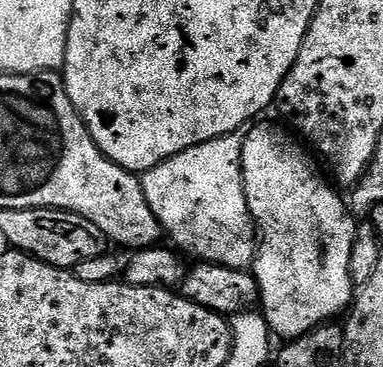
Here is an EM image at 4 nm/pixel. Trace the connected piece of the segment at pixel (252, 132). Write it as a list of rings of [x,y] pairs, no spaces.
[[[262,123],[251,124],[249,128],[245,130],[246,138],[244,139],[244,147],[242,148],[242,182],[244,183],[244,195],[248,199],[248,211],[254,220],[254,231],[256,234],[256,252],[254,254],[252,272],[258,284],[260,312],[262,316],[266,318],[271,334],[273,334],[275,338],[282,337],[281,339],[293,339],[302,337],[306,333],[311,333],[317,325],[333,322],[335,319],[338,319],[338,316],[341,318],[343,314],[349,310],[356,296],[356,286],[350,274],[350,264],[352,263],[352,243],[358,234],[358,225],[356,221],[350,218],[350,213],[346,210],[346,205],[342,202],[341,195],[337,193],[339,190],[335,188],[329,180],[326,182],[325,179],[318,174],[318,169],[314,166],[315,158],[308,152],[307,146],[295,140],[281,124],[278,124],[279,126],[258,124]]]

